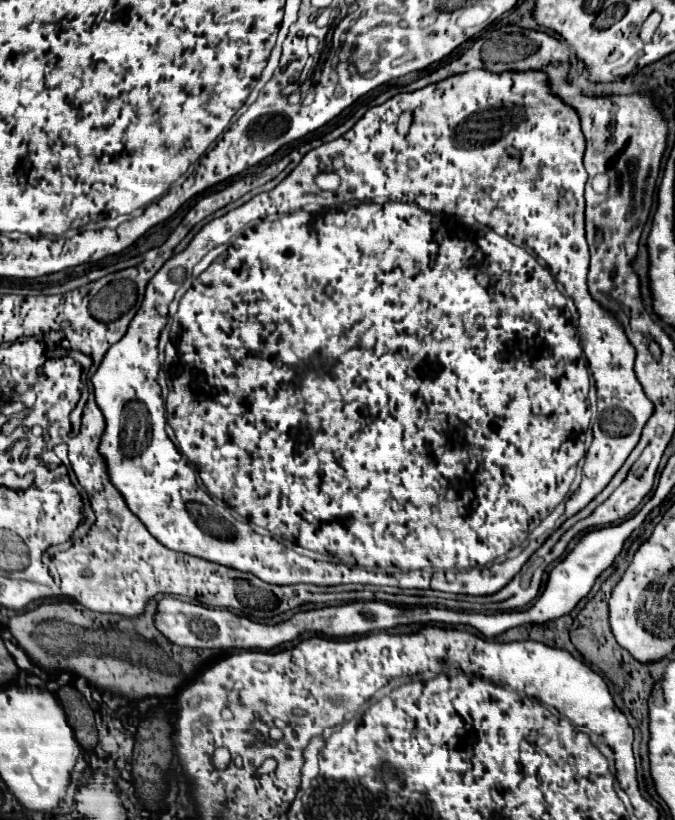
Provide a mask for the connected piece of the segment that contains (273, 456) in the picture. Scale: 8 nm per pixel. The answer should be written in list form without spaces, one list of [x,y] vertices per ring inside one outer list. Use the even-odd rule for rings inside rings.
[[[470,70],[470,72],[464,72],[464,74],[456,74],[456,76],[450,76],[450,78],[446,78],[446,80],[442,80],[442,82],[436,82],[436,84],[430,84],[430,86],[426,86],[426,88],[420,88],[420,90],[416,90],[416,92],[408,92],[408,94],[398,94],[398,96],[394,96],[394,98],[390,98],[390,100],[388,100],[388,102],[386,102],[386,104],[382,104],[382,106],[374,106],[374,108],[370,108],[370,110],[368,110],[368,112],[366,112],[366,116],[362,116],[362,118],[360,118],[360,120],[358,120],[358,122],[356,122],[356,124],[354,124],[354,126],[352,126],[352,128],[350,128],[350,130],[348,130],[348,132],[346,132],[346,134],[344,134],[344,136],[340,136],[340,138],[338,138],[338,140],[334,140],[334,142],[328,142],[328,144],[322,144],[322,146],[320,146],[320,148],[314,148],[314,150],[310,150],[310,152],[308,152],[308,154],[306,154],[306,156],[304,156],[304,158],[302,158],[302,162],[300,162],[300,164],[298,164],[298,166],[296,166],[296,168],[294,168],[294,170],[292,170],[292,172],[290,172],[290,174],[288,174],[288,176],[286,176],[286,178],[284,178],[284,180],[282,180],[282,182],[280,182],[280,184],[278,184],[278,186],[276,186],[276,188],[274,188],[274,190],[270,190],[270,192],[264,192],[264,194],[258,194],[258,196],[254,196],[254,198],[252,198],[252,200],[250,200],[250,202],[248,202],[248,204],[244,204],[244,206],[240,206],[240,208],[236,208],[236,210],[232,210],[232,212],[228,212],[228,214],[224,214],[224,216],[220,216],[220,218],[216,218],[216,220],[212,220],[212,222],[208,222],[208,224],[206,224],[206,226],[204,226],[204,228],[202,228],[202,230],[200,230],[200,232],[198,232],[198,234],[196,234],[196,236],[194,236],[194,238],[192,238],[192,242],[190,242],[190,244],[188,244],[188,248],[186,248],[186,250],[182,250],[182,252],[180,252],[180,254],[176,254],[176,256],[172,256],[172,258],[170,258],[170,260],[168,260],[168,262],[166,262],[166,264],[164,264],[164,266],[162,266],[162,268],[160,268],[160,270],[158,270],[158,272],[156,272],[156,276],[154,276],[154,278],[152,278],[152,280],[150,280],[150,282],[148,282],[148,286],[146,286],[146,292],[144,292],[144,300],[142,300],[142,304],[140,304],[140,308],[138,308],[138,312],[136,312],[136,316],[134,316],[134,318],[132,318],[132,322],[130,322],[130,326],[128,326],[128,330],[126,330],[126,334],[124,334],[124,338],[122,338],[122,340],[118,340],[118,342],[116,342],[116,344],[112,344],[112,346],[110,346],[110,348],[108,348],[108,352],[106,352],[106,354],[104,354],[104,360],[102,360],[102,364],[100,364],[100,366],[98,366],[98,370],[96,370],[96,376],[92,376],[92,386],[94,386],[94,396],[96,396],[96,404],[98,404],[98,408],[100,408],[100,412],[102,412],[102,414],[104,414],[104,422],[106,422],[106,428],[104,428],[104,436],[102,436],[102,440],[100,440],[100,456],[104,456],[104,462],[106,462],[106,464],[108,464],[108,478],[110,478],[110,480],[112,480],[112,484],[114,484],[114,486],[116,486],[116,490],[118,490],[118,492],[120,492],[120,494],[122,494],[122,496],[124,496],[124,500],[126,500],[126,504],[128,504],[128,508],[130,508],[130,510],[132,510],[132,514],[136,514],[136,516],[138,516],[138,518],[140,518],[140,522],[142,522],[142,524],[144,524],[144,526],[146,526],[146,528],[148,528],[148,532],[150,532],[150,534],[152,534],[152,536],[154,536],[154,538],[156,538],[156,540],[160,540],[160,544],[162,544],[162,546],[166,546],[166,548],[170,548],[170,550],[174,550],[174,552],[182,552],[182,554],[188,554],[188,556],[196,556],[196,558],[204,558],[204,560],[208,560],[208,562],[214,562],[214,564],[222,564],[222,566],[228,566],[228,568],[236,568],[236,570],[240,570],[240,572],[250,572],[250,574],[254,574],[254,576],[258,576],[258,578],[260,578],[260,580],[264,580],[264,582],[268,582],[268,584],[278,584],[278,586],[286,586],[286,584],[316,584],[316,586],[338,586],[338,584],[372,584],[372,586],[396,586],[396,588],[430,588],[430,590],[442,590],[442,592],[452,592],[452,594],[470,594],[470,596],[486,596],[486,594],[494,594],[494,592],[498,592],[498,590],[502,590],[502,588],[504,588],[504,586],[506,586],[506,584],[508,584],[508,582],[510,582],[510,580],[512,580],[512,578],[514,578],[514,576],[516,576],[516,572],[518,572],[518,570],[520,570],[520,568],[522,568],[522,566],[524,566],[524,564],[526,564],[526,562],[527,562],[527,561],[528,561],[528,560],[529,560],[529,558],[530,558],[530,557],[531,557],[531,555],[532,555],[532,554],[533,554],[533,553],[534,553],[534,552],[535,552],[535,551],[536,551],[536,550],[537,550],[537,549],[538,549],[538,548],[539,548],[539,547],[540,547],[540,546],[541,546],[541,545],[542,545],[542,544],[543,544],[543,543],[544,543],[544,542],[545,542],[545,541],[546,541],[546,539],[547,539],[547,538],[548,538],[548,537],[549,537],[549,536],[550,536],[550,535],[551,535],[551,534],[552,534],[552,533],[553,533],[553,532],[554,532],[554,531],[555,531],[555,529],[556,529],[556,521],[557,521],[557,520],[558,520],[558,519],[559,519],[559,517],[560,517],[560,516],[562,516],[562,515],[563,515],[563,513],[564,513],[564,511],[565,511],[565,503],[564,503],[564,502],[562,502],[562,500],[564,500],[564,498],[566,498],[566,494],[568,494],[568,488],[570,488],[570,491],[571,491],[571,492],[575,492],[575,491],[576,491],[576,490],[577,490],[577,489],[578,489],[578,492],[576,492],[576,494],[574,494],[574,496],[572,496],[572,498],[570,498],[570,500],[568,500],[568,502],[566,502],[566,514],[564,514],[564,518],[562,518],[562,520],[566,520],[566,518],[570,518],[570,516],[574,516],[574,514],[576,514],[576,512],[580,512],[580,510],[582,510],[582,508],[584,508],[584,506],[588,506],[588,504],[590,504],[590,502],[592,502],[592,500],[594,500],[594,498],[596,498],[596,496],[598,496],[598,494],[600,494],[600,492],[602,492],[602,490],[604,490],[604,488],[606,488],[606,486],[608,486],[608,482],[610,482],[610,480],[612,480],[612,476],[614,476],[614,474],[616,474],[616,472],[618,472],[618,470],[620,470],[620,466],[622,466],[622,464],[624,464],[624,462],[626,462],[626,458],[628,458],[628,456],[630,456],[630,452],[632,452],[632,450],[634,450],[634,446],[636,446],[636,444],[638,444],[638,440],[640,440],[640,432],[642,432],[642,428],[644,428],[644,424],[646,424],[646,422],[648,422],[648,418],[650,418],[650,416],[652,416],[652,412],[654,412],[654,404],[652,404],[652,400],[648,400],[648,396],[646,396],[646,394],[644,394],[644,390],[642,390],[642,386],[640,386],[640,382],[638,382],[638,380],[636,380],[636,374],[634,374],[634,358],[636,358],[636,352],[634,352],[634,348],[632,348],[632,344],[630,344],[630,342],[628,342],[628,338],[626,338],[626,336],[624,336],[624,328],[620,328],[620,322],[618,322],[618,320],[616,320],[616,316],[612,316],[612,312],[608,312],[608,310],[606,310],[606,308],[600,308],[600,304],[596,304],[596,300],[592,300],[592,296],[590,296],[590,292],[588,292],[588,284],[586,284],[586,276],[588,276],[588,264],[590,264],[590,254],[588,254],[588,244],[586,244],[586,238],[584,238],[584,184],[586,184],[586,180],[588,180],[588,174],[586,174],[586,170],[584,170],[584,166],[582,166],[582,156],[584,156],[584,134],[582,134],[582,130],[580,130],[580,120],[578,120],[578,116],[576,116],[576,112],[574,112],[574,110],[572,110],[572,108],[570,108],[570,106],[566,106],[566,104],[564,104],[564,102],[562,102],[562,100],[560,100],[560,98],[558,98],[558,96],[552,96],[552,94],[550,94],[550,86],[548,86],[548,80],[546,80],[546,74],[544,74],[544,72],[534,72],[534,70],[528,70],[528,72],[502,72],[502,74],[492,74],[492,72],[488,72],[488,70]],[[404,110],[410,110],[410,112],[412,112],[412,126],[410,126],[410,132],[408,132],[408,134],[406,134],[406,136],[400,136],[400,134],[398,134],[398,132],[396,132],[396,124],[398,124],[398,118],[400,118],[400,114],[402,114],[402,112],[404,112]],[[330,160],[333,160],[333,166],[332,166],[332,165],[331,165],[331,166],[330,166],[330,167],[329,167],[329,168],[333,168],[333,171],[334,171],[334,172],[337,172],[337,174],[338,174],[338,175],[339,175],[339,177],[340,177],[340,178],[341,178],[341,184],[340,184],[340,186],[339,186],[339,188],[338,188],[338,189],[337,189],[337,190],[336,190],[336,191],[322,191],[322,190],[319,190],[319,189],[318,189],[318,186],[316,186],[316,182],[314,182],[314,178],[316,178],[316,174],[320,174],[320,171],[321,171],[321,168],[322,168],[322,167],[321,167],[321,166],[322,166],[322,165],[321,165],[321,164],[330,164]],[[308,190],[310,190],[310,192],[314,192],[314,190],[316,190],[316,192],[320,192],[320,194],[318,194],[318,195],[317,195],[317,197],[316,197],[316,199],[315,199],[315,200],[314,200],[314,202],[313,202],[313,200],[311,200],[311,202],[309,202],[309,204],[308,204]],[[290,212],[292,212],[292,216],[284,216],[284,218],[278,218],[278,220],[270,220],[270,218],[268,218],[268,216],[282,216],[282,214],[290,214]],[[458,216],[468,216],[468,224],[464,224],[464,222],[462,222],[462,220],[460,220],[460,218],[458,218]],[[228,240],[230,240],[230,244],[228,244],[228,248],[226,248],[226,252],[224,252],[224,254],[220,254],[220,256],[218,256],[218,258],[216,258],[216,260],[214,260],[214,262],[212,262],[212,264],[210,264],[210,266],[208,266],[208,268],[206,268],[206,270],[204,270],[204,272],[202,272],[202,274],[200,274],[200,276],[198,276],[198,278],[194,278],[194,282],[192,282],[192,286],[190,286],[190,288],[188,288],[188,290],[186,290],[186,294],[184,294],[184,296],[182,296],[182,298],[180,298],[180,306],[178,306],[178,312],[176,312],[176,316],[174,316],[174,318],[172,318],[172,330],[170,330],[170,342],[168,342],[168,344],[166,344],[166,350],[164,350],[164,370],[166,370],[166,376],[168,376],[168,379],[167,379],[167,384],[168,384],[168,386],[169,386],[169,388],[170,388],[170,392],[169,392],[169,394],[168,394],[168,396],[167,396],[167,398],[166,398],[166,400],[165,400],[165,406],[166,406],[166,408],[164,408],[164,400],[162,400],[162,396],[160,396],[160,386],[158,386],[158,384],[156,384],[156,376],[158,376],[158,372],[160,372],[160,360],[158,360],[158,336],[160,336],[160,330],[162,330],[162,328],[164,328],[164,324],[166,324],[166,316],[168,316],[168,304],[170,304],[170,302],[172,302],[172,298],[174,298],[174,294],[176,294],[176,290],[178,290],[178,288],[180,288],[180,282],[172,282],[172,278],[170,278],[170,276],[168,276],[168,274],[170,274],[170,270],[174,270],[174,268],[184,268],[184,270],[186,270],[186,272],[190,272],[190,270],[192,270],[192,268],[194,268],[194,264],[198,264],[198,262],[200,262],[200,260],[202,260],[202,258],[204,258],[204,256],[206,256],[206,254],[208,254],[208,252],[210,252],[210,250],[212,250],[212,248],[216,248],[216,246],[218,246],[218,244],[224,244],[224,242],[228,242]],[[520,246],[524,246],[524,248],[530,248],[530,250],[534,250],[534,254],[536,254],[536,256],[538,256],[538,258],[542,258],[542,260],[544,260],[544,262],[546,262],[546,264],[544,264],[544,262],[542,262],[542,264],[540,264],[540,262],[538,262],[538,258],[536,258],[536,256],[534,256],[534,254],[532,254],[532,252],[530,252],[530,250],[524,250],[524,248],[520,248]],[[482,266],[486,266],[486,274],[476,274],[476,268],[482,268]],[[554,276],[556,276],[556,280],[558,280],[558,282],[560,282],[560,284],[562,284],[562,286],[564,286],[564,290],[566,290],[566,294],[568,294],[568,296],[570,296],[570,298],[572,298],[572,300],[574,300],[574,304],[576,304],[576,308],[578,308],[578,314],[580,314],[580,326],[578,326],[578,332],[580,332],[580,340],[582,340],[582,344],[584,344],[584,354],[586,354],[586,358],[588,358],[588,362],[590,362],[590,370],[592,370],[592,376],[594,376],[594,382],[596,382],[596,388],[595,388],[595,386],[594,386],[594,384],[593,384],[593,381],[591,381],[591,387],[590,387],[590,380],[588,380],[588,370],[586,370],[586,366],[584,366],[584,360],[582,360],[582,348],[580,348],[580,340],[578,340],[578,332],[576,332],[576,326],[574,326],[574,324],[572,324],[572,320],[570,320],[570,318],[568,318],[568,316],[566,316],[566,304],[568,304],[568,298],[566,298],[566,296],[564,296],[564,294],[562,294],[562,292],[560,292],[560,290],[558,290],[558,286],[556,286],[556,280],[554,280]],[[146,342],[148,342],[148,344],[150,344],[150,348],[144,348],[144,344],[146,344]],[[522,404],[534,404],[534,406],[536,406],[536,408],[548,408],[548,412],[550,412],[550,414],[526,414],[526,418],[518,418],[518,416],[520,416],[520,408],[522,408]],[[166,411],[167,411],[167,422],[168,422],[168,424],[170,424],[170,426],[172,426],[172,428],[174,428],[174,434],[176,434],[176,438],[178,438],[178,446],[180,446],[180,452],[182,452],[182,454],[184,454],[184,456],[186,456],[186,458],[188,458],[188,462],[190,462],[190,464],[192,464],[192,466],[194,466],[194,468],[196,468],[196,472],[198,472],[198,476],[200,476],[200,480],[202,480],[202,484],[204,484],[204,486],[206,486],[206,488],[208,488],[208,492],[206,492],[206,488],[204,488],[204,486],[200,486],[200,484],[198,484],[198,482],[196,482],[196,480],[194,480],[194,470],[192,470],[192,468],[190,468],[190,466],[188,466],[188,462],[186,462],[186,460],[184,460],[184,456],[182,456],[182,454],[180,454],[180,452],[178,452],[178,450],[176,450],[176,448],[174,448],[174,444],[172,444],[172,442],[170,442],[170,438],[168,438],[168,436],[166,436],[166,430],[164,430],[164,428],[166,428]],[[590,416],[592,416],[592,419],[591,419],[591,424],[593,424],[593,423],[594,423],[594,426],[592,426],[592,430],[594,430],[594,442],[592,442],[592,440],[593,440],[593,434],[592,434],[592,431],[591,431],[591,429],[590,429],[590,428],[588,428],[588,424],[590,424]],[[584,444],[585,444],[585,446],[586,446],[586,447],[587,447],[587,448],[588,448],[588,447],[589,447],[589,446],[590,446],[590,447],[589,447],[589,449],[588,449],[588,451],[587,451],[587,452],[586,452],[586,454],[585,454],[585,456],[586,456],[586,462],[584,462],[584,465],[583,465],[583,467],[582,467],[582,480],[581,480],[581,481],[573,481],[573,482],[572,482],[572,480],[574,480],[574,474],[576,474],[576,466],[578,466],[578,460],[580,460],[580,458],[582,458],[582,456],[584,456]],[[210,496],[212,496],[212,498],[218,498],[218,500],[220,500],[220,498],[222,498],[222,504],[228,504],[228,508],[232,508],[232,512],[236,512],[236,514],[238,514],[238,516],[240,516],[240,518],[244,518],[244,520],[238,520],[238,518],[236,518],[236,516],[232,516],[232,514],[230,514],[230,512],[228,512],[228,510],[226,510],[226,506],[216,506],[216,504],[214,504],[214,502],[212,502],[212,498],[210,498]],[[254,526],[260,526],[260,528],[264,528],[264,530],[268,530],[268,534],[260,534],[260,532],[256,532],[256,528],[254,528]]]

